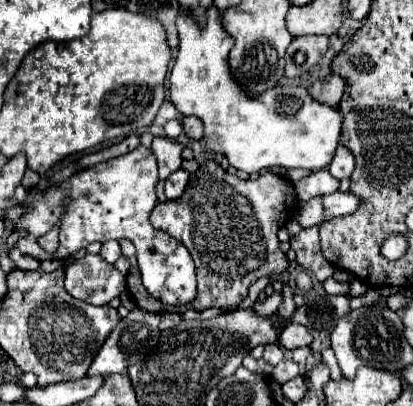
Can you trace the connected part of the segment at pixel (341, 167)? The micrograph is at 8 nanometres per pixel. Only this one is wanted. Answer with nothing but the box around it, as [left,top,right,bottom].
[328,145,354,179]

